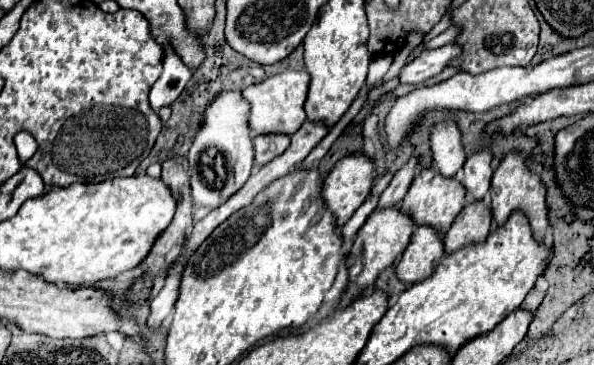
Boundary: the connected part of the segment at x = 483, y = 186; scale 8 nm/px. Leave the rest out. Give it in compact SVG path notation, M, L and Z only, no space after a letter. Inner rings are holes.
M483 150L465 160L463 172L461 172L461 184L467 192L467 198L477 202L483 200L489 192L491 184L491 152Z

